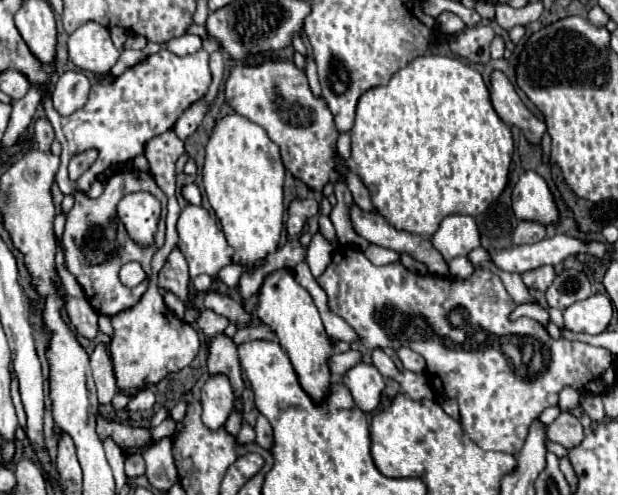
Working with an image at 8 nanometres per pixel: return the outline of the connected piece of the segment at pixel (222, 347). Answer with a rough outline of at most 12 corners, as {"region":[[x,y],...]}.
{"region":[[224,332],[206,342],[208,372],[226,374],[242,408],[236,344]]}

